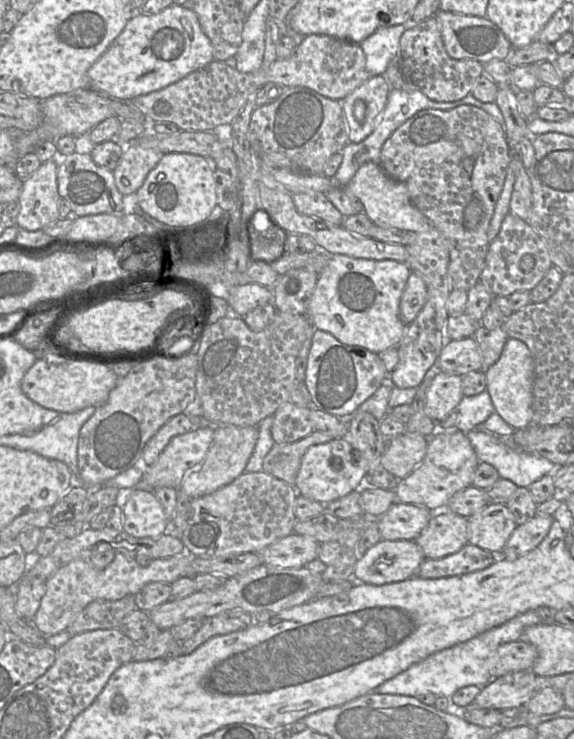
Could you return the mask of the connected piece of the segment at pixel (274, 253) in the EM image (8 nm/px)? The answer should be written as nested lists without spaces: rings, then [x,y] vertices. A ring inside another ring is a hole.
[[[252,218],[248,226],[250,238],[250,257],[254,261],[271,263],[284,254],[284,245],[288,233],[264,218],[264,233],[258,226],[259,221],[252,224]]]

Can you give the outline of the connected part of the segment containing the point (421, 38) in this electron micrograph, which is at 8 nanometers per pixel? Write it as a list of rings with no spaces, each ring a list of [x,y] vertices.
[[[435,16],[408,28],[400,39],[399,69],[404,79],[428,98],[437,102],[453,102],[471,94],[477,79],[483,75],[483,64],[472,59],[453,59],[447,53],[439,23]]]

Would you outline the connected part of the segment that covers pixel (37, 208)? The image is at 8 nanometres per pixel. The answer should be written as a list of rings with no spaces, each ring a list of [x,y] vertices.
[[[50,159],[23,180],[16,226],[37,231],[56,222],[59,219],[59,200],[57,164],[55,159]]]

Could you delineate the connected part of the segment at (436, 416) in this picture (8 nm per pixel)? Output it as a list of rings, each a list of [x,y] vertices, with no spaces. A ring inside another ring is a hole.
[[[438,372],[433,378],[425,400],[425,412],[430,419],[440,422],[457,408],[464,397],[462,376]]]

